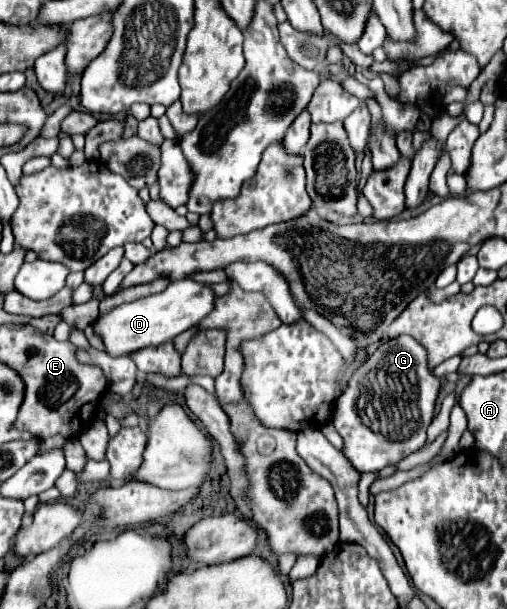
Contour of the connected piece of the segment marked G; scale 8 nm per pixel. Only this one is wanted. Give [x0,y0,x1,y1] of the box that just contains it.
[334,336,440,472]

